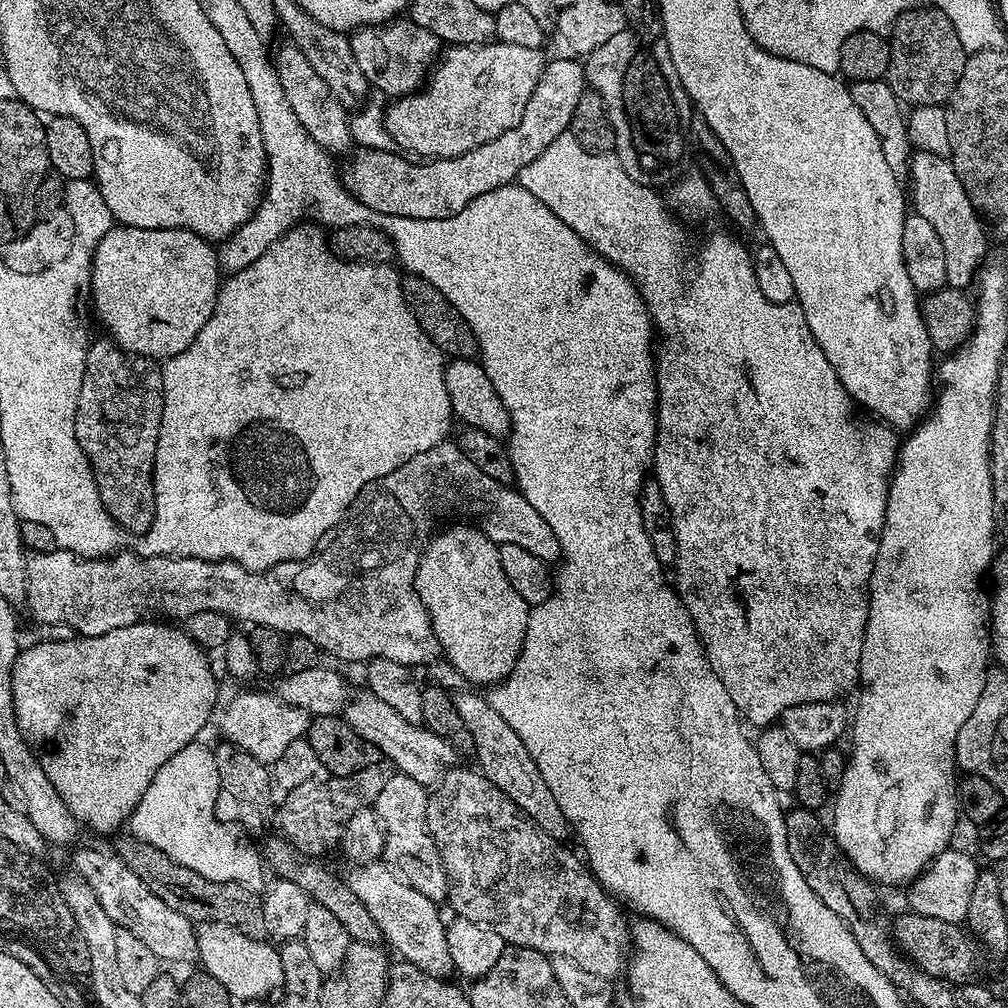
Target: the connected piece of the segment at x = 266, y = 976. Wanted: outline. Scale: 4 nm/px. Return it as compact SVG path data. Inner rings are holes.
M200 924L195 929L195 934L199 963L205 971L226 986L233 1001L264 1000L283 989L280 953L275 947L268 945L267 939L255 940L242 934L234 926L225 924Z

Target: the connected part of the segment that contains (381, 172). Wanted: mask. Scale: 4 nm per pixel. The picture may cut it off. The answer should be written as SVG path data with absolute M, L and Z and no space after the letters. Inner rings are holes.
M564 54L561 60L549 59L542 70L542 78L538 78L538 86L534 86L534 94L530 102L526 102L526 110L518 122L506 134L462 154L462 158L454 158L452 164L432 164L421 168L412 168L404 164L404 159L396 156L380 156L380 152L368 152L368 156L360 156L357 160L348 160L346 164L349 190L354 196L364 196L367 204L376 204L384 212L408 212L408 216L420 216L424 220L428 216L444 216L444 212L457 212L460 204L472 200L472 196L483 194L484 188L500 186L500 180L507 184L513 183L519 177L521 170L530 166L538 154L550 146L559 136L565 135L571 129L574 109L578 106L578 98L586 91L584 65L579 59Z

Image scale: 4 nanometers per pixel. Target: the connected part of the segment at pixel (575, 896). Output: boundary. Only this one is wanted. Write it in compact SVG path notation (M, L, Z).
M453 766L444 773L442 782L437 783L431 789L426 806L428 829L434 838L434 846L438 846L438 854L442 858L442 866L446 870L446 878L448 879L447 903L452 904L453 910L456 911L455 915L461 920L482 922L482 926L490 926L490 930L494 930L494 934L503 938L505 945L526 946L530 950L538 950L543 956L549 958L553 956L570 958L570 962L582 966L582 970L590 970L590 974L598 974L601 978L615 981L616 975L619 972L621 975L625 971L626 957L630 952L630 924L629 921L624 921L624 916L620 913L619 906L621 907L621 905L609 895L604 885L597 880L592 869L579 855L576 857L570 849L563 848L565 845L561 841L556 840L550 834L546 834L534 821L528 819L513 800L506 798L506 794L502 794L502 790L498 790L498 786L494 786L494 782L485 778L483 772L475 767L472 767L473 769L460 767Z

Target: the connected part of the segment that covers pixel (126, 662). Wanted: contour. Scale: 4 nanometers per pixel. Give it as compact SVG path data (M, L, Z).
M141 622L134 626L122 626L118 630L110 630L110 634L97 636L77 635L70 640L54 640L45 638L41 644L21 647L16 655L12 671L12 693L14 694L14 714L18 718L18 730L22 730L22 738L34 750L42 770L46 770L46 778L54 782L54 790L62 794L62 802L70 810L70 814L81 825L93 828L96 832L116 832L129 823L132 811L142 802L142 794L146 794L146 786L154 782L154 774L178 754L187 744L193 743L196 736L208 724L212 716L212 707L216 704L216 676L212 673L212 664L208 661L209 653L185 632L183 627L175 628L172 622Z

